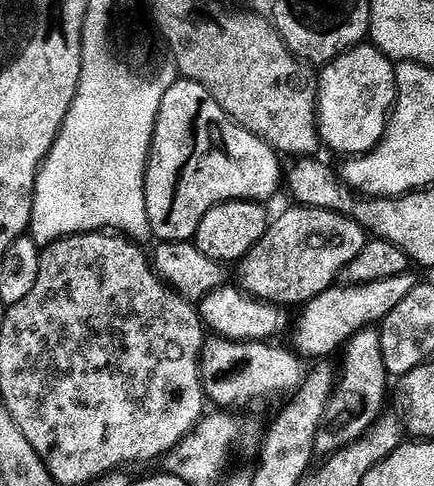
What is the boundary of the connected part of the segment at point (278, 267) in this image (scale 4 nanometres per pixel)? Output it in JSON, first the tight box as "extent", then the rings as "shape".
{"extent":[237,204,369,308],"shape":[[[298,204],[292,207],[292,210],[285,211],[276,222],[274,219],[268,225],[265,236],[261,236],[259,243],[243,257],[242,262],[237,266],[239,270],[237,282],[243,293],[259,299],[260,302],[269,302],[280,308],[306,304],[309,300],[321,296],[321,292],[325,292],[330,286],[336,285],[338,278],[335,277],[338,274],[340,277],[344,273],[346,266],[358,256],[361,248],[369,241],[363,227],[345,214],[336,214],[333,210],[318,210],[312,206]]]}

